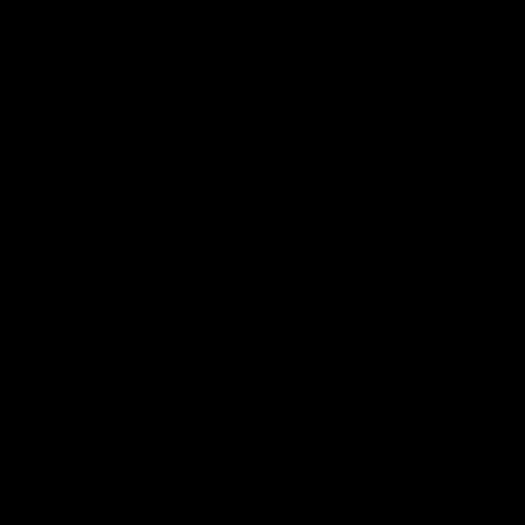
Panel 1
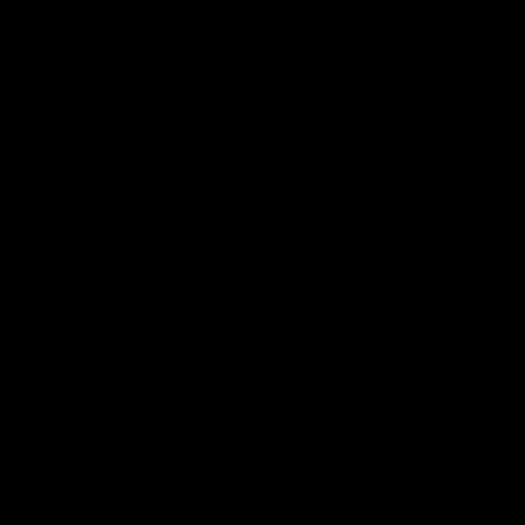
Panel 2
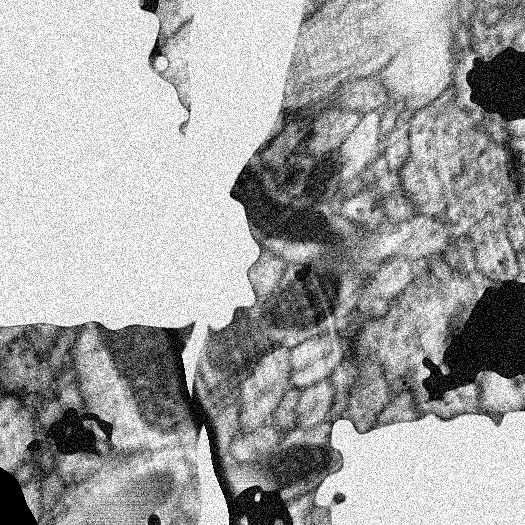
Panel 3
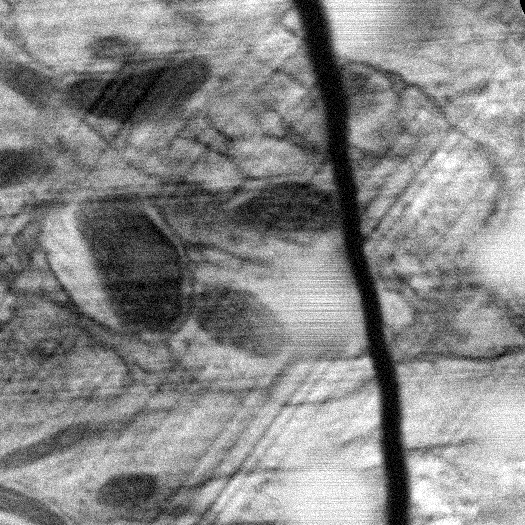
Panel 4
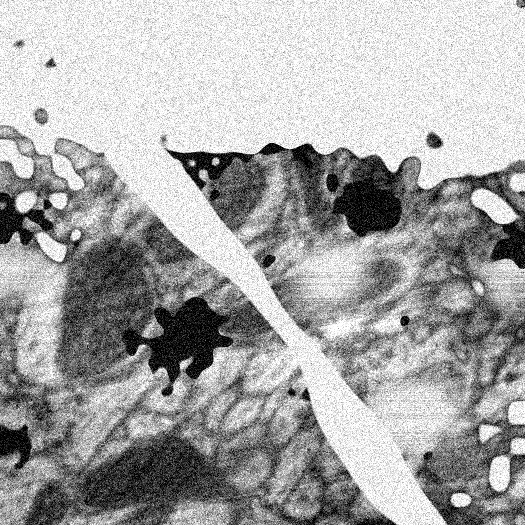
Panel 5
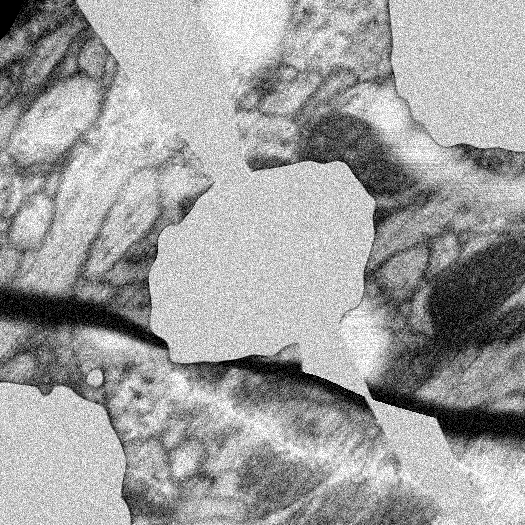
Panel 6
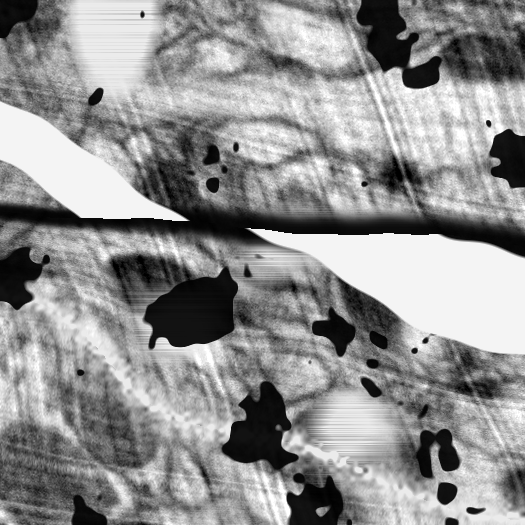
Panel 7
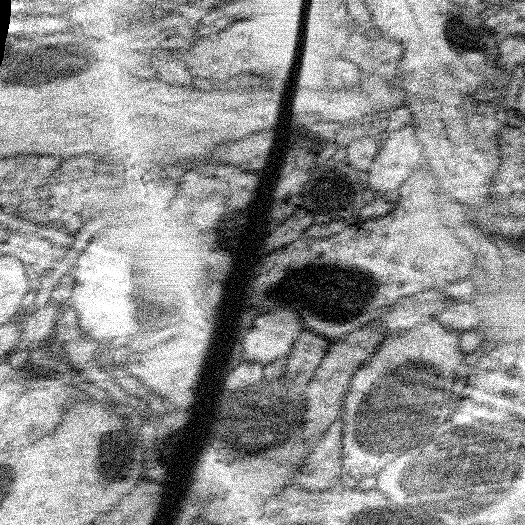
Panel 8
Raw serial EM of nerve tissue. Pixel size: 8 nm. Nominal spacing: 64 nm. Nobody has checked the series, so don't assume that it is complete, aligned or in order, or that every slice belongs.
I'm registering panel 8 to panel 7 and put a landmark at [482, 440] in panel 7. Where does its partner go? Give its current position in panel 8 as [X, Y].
[33, 433]

